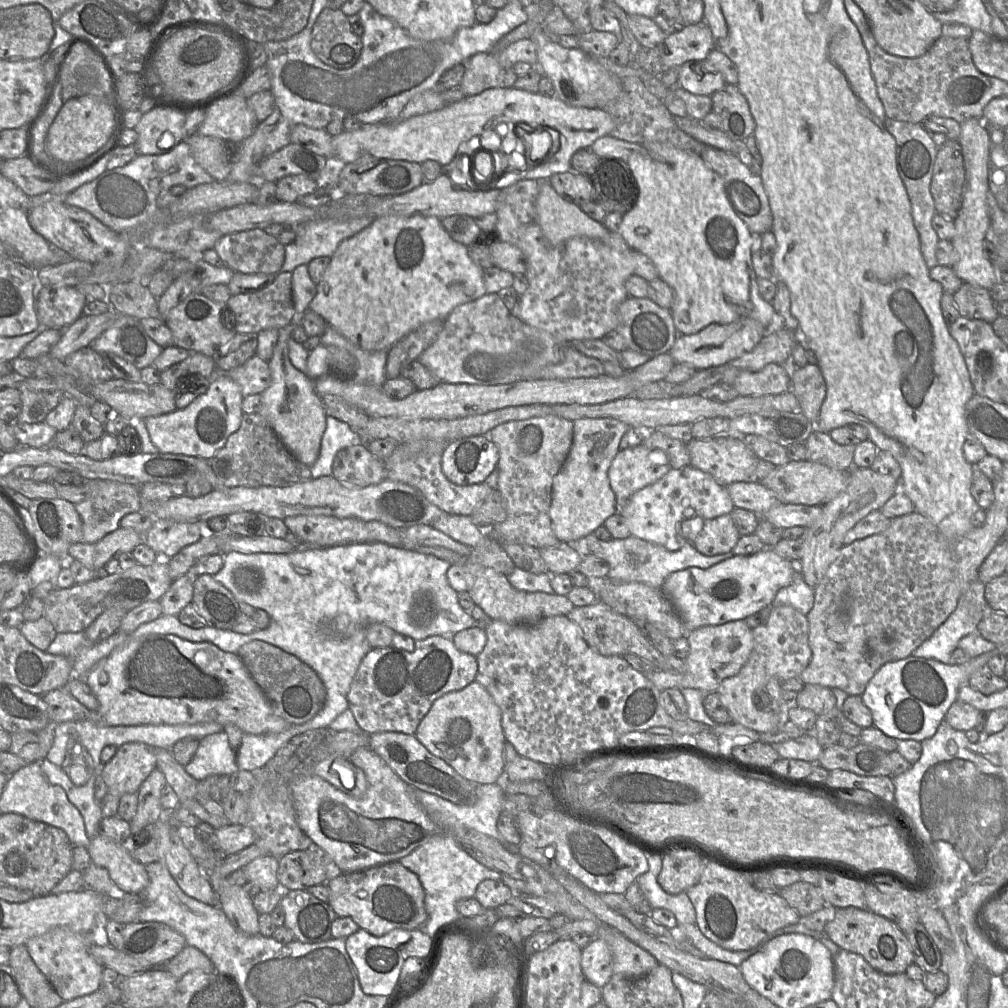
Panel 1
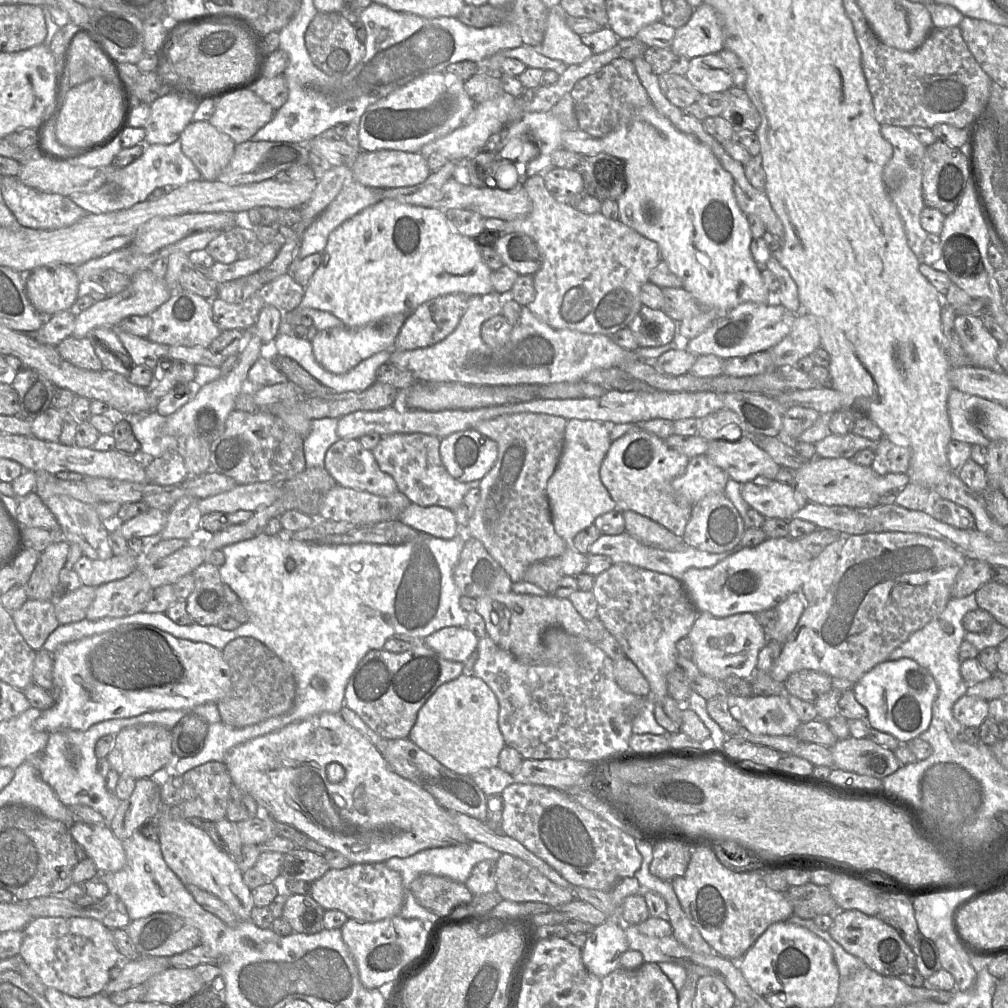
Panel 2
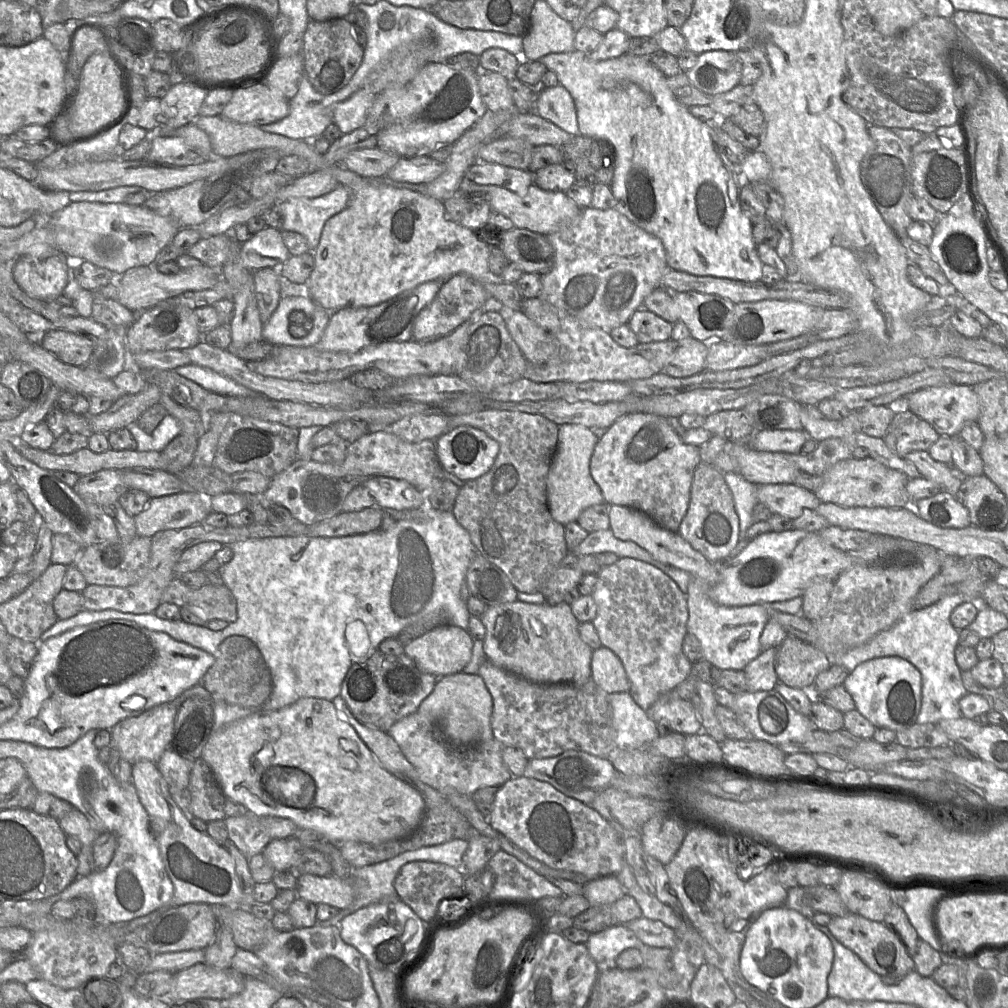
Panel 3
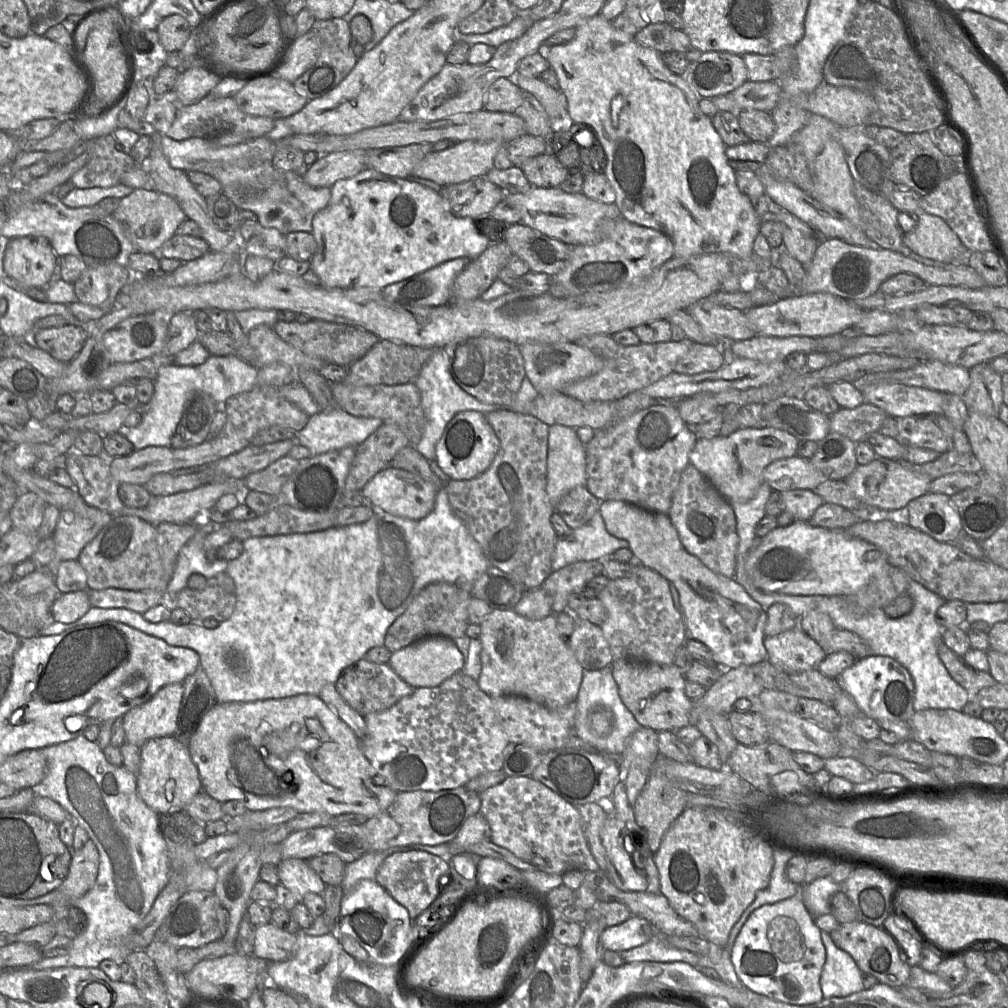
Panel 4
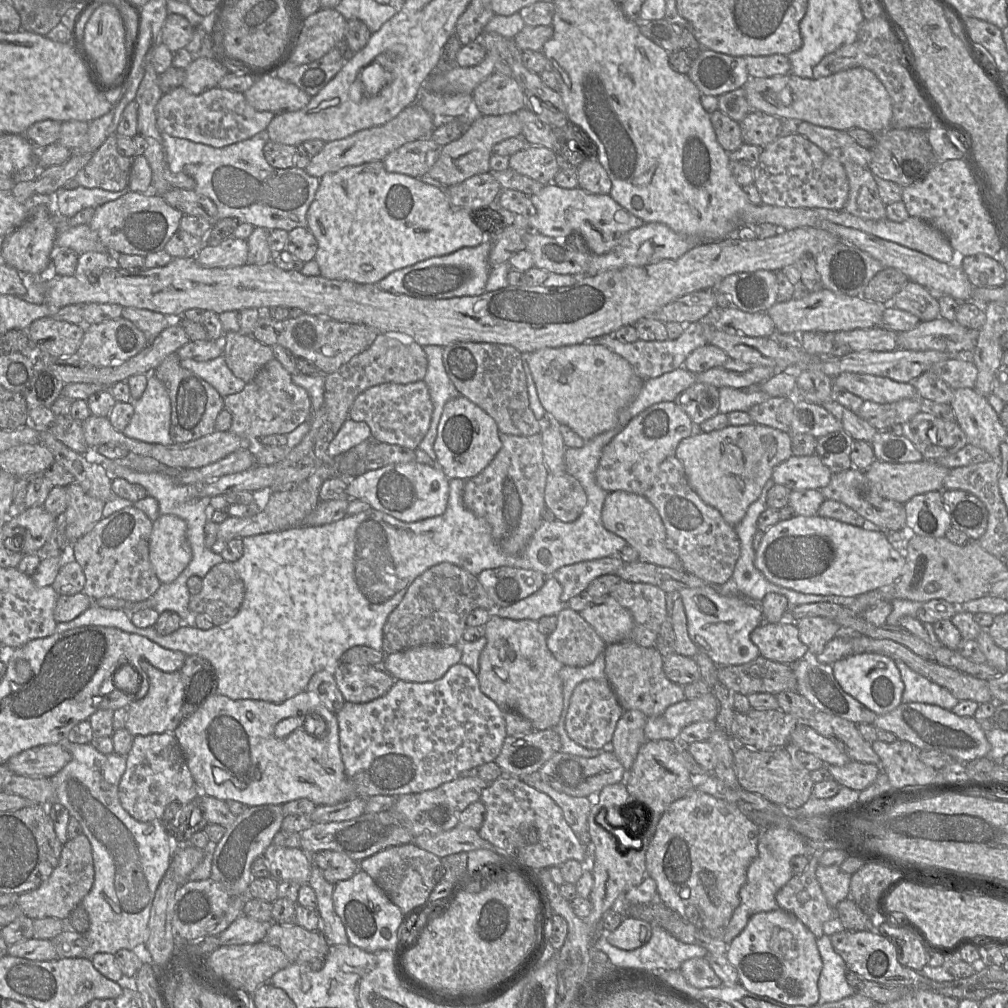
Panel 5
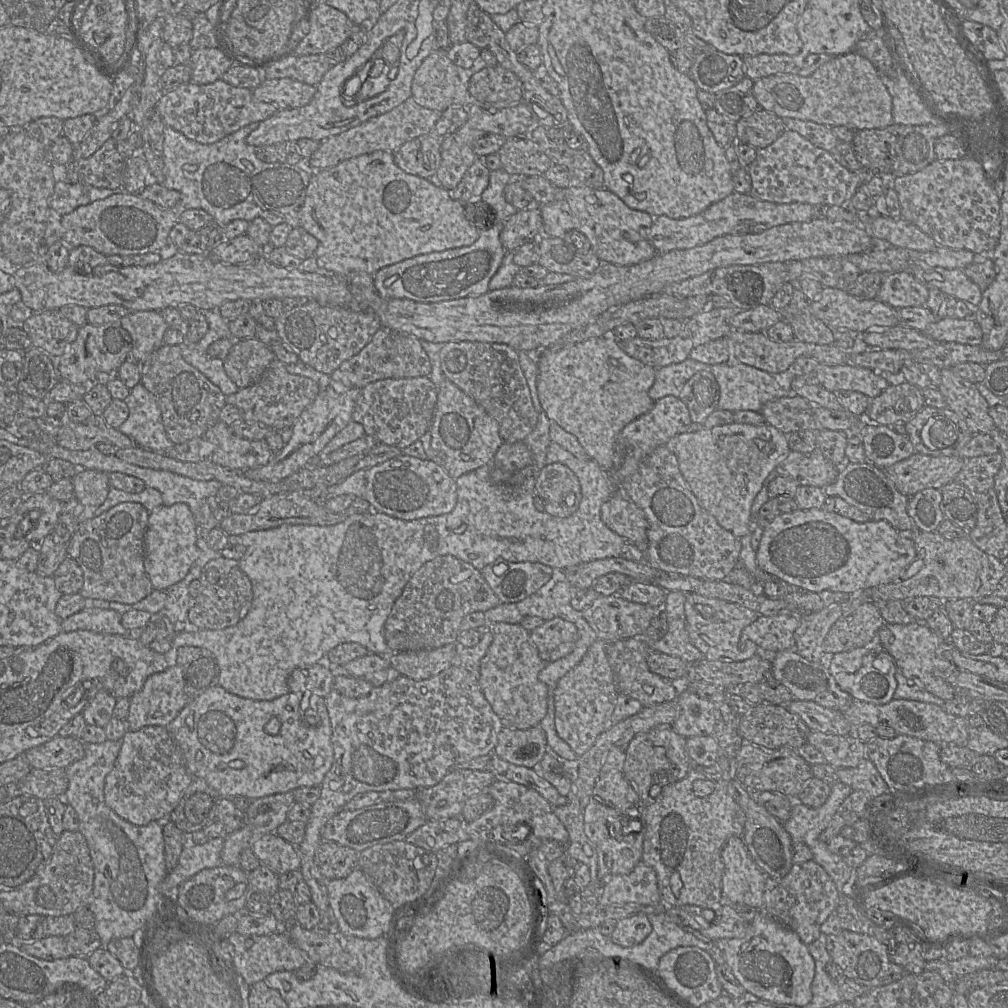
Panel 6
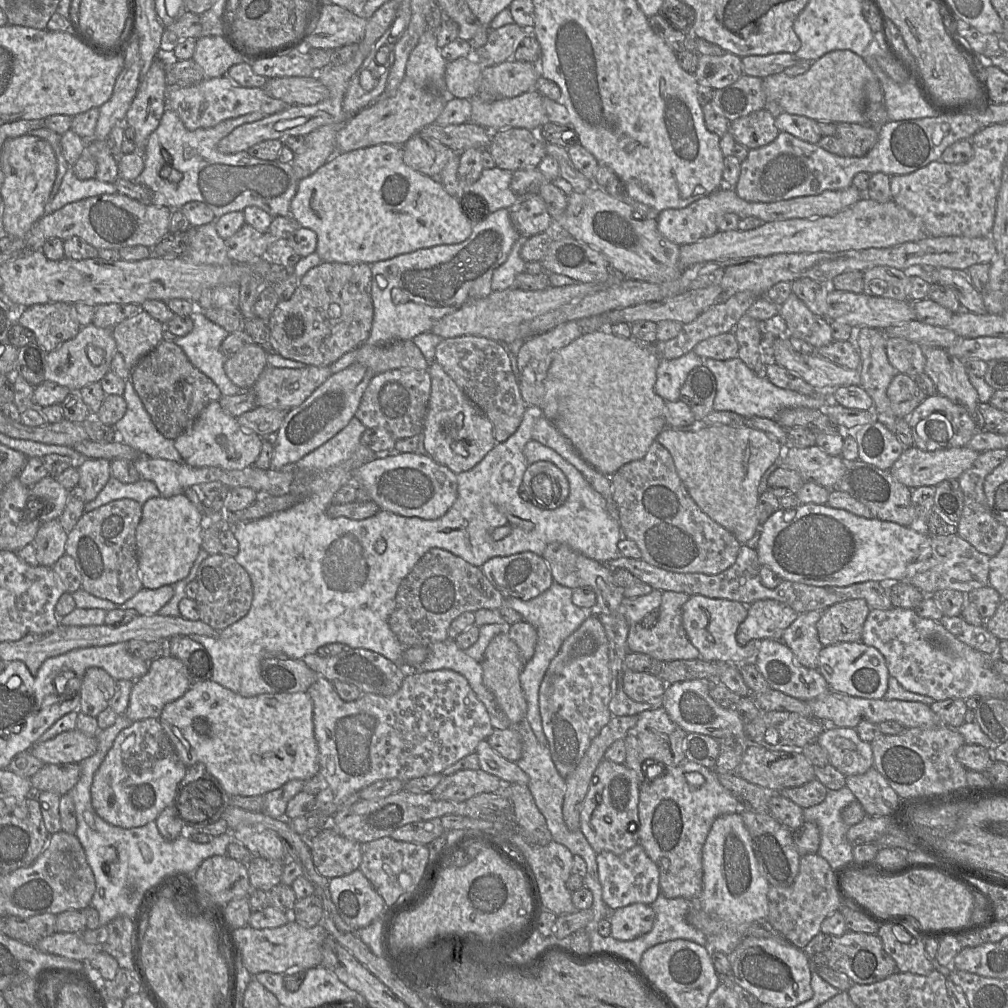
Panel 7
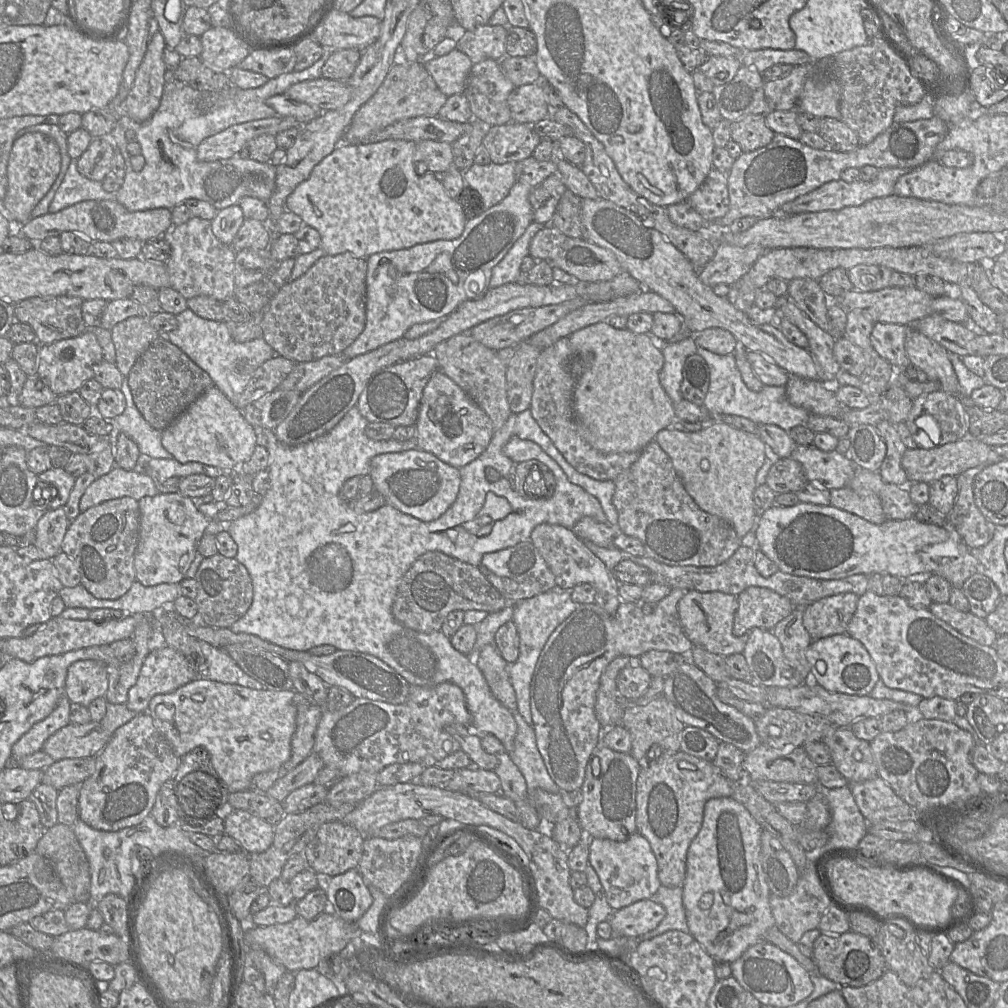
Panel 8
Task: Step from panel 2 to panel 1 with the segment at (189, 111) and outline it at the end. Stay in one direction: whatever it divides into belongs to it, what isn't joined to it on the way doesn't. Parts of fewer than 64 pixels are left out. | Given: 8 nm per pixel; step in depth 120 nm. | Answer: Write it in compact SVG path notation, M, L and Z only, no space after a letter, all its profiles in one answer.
M154 107L142 114L134 128L138 134L135 147L139 155L165 154L184 140L186 115L178 111Z

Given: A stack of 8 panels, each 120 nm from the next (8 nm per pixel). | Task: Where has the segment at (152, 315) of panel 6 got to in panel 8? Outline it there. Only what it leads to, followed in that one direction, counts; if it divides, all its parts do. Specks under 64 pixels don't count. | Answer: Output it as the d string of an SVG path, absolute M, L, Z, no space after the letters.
M133 316L111 329L116 351L116 366L122 375L128 376L138 357L159 337L148 316Z

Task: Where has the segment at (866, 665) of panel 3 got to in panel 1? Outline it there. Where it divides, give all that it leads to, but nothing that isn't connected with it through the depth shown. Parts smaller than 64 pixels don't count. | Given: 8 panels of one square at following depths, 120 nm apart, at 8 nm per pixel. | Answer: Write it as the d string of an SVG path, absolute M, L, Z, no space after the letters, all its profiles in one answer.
M997 650L974 657L964 664L945 664L936 659L908 656L889 661L870 679L861 695L871 710L873 726L896 740L923 741L937 731L958 692L979 668L987 665Z

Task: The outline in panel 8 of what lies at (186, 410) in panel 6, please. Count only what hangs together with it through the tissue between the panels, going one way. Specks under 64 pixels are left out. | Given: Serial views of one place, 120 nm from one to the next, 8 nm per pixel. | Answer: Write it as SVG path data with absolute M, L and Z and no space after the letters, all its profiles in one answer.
M160 336L138 357L128 375L128 384L137 409L159 431L171 425L199 396L214 385L207 372L181 349Z

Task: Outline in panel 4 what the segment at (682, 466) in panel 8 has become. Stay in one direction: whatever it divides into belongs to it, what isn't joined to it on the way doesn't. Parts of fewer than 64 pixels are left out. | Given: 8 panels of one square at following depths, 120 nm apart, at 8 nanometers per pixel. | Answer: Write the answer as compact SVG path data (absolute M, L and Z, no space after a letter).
M773 427L739 428L728 436L698 438L689 453L689 463L729 502L746 502L764 482L764 469L775 460L795 456L798 441L788 432Z

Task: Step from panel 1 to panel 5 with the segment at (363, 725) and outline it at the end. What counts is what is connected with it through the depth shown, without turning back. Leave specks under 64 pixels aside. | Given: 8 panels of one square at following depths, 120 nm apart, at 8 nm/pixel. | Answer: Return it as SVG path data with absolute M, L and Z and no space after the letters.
M338 663L332 671L343 697L353 703L366 703L385 695L396 681L382 666Z

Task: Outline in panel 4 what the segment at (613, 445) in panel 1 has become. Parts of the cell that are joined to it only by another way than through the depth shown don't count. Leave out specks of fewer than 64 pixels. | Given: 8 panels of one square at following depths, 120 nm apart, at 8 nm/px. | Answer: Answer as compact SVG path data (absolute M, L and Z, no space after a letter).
M549 426L547 494L554 506L570 490L587 485L587 452L576 429Z

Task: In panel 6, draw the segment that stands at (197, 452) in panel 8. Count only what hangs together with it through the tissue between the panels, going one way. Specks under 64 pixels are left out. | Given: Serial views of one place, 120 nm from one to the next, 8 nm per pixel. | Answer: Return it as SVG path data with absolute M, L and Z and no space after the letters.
M218 421L202 436L205 440L218 444L209 460L229 469L253 469L266 465L272 452L263 440L247 440L235 436L228 425Z

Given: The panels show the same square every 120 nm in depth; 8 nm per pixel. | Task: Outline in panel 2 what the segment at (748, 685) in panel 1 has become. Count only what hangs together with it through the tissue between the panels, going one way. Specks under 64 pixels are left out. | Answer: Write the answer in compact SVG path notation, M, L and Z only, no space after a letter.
M728 694L726 696L732 716L753 734L761 735L793 735L802 723L789 704L787 695L743 697Z

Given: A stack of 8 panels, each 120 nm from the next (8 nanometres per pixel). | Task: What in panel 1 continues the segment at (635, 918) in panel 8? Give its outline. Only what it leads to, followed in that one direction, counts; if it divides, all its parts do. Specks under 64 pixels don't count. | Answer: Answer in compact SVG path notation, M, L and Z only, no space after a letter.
M593 937L582 949L581 968L586 979L600 989L611 979L612 954L604 939Z

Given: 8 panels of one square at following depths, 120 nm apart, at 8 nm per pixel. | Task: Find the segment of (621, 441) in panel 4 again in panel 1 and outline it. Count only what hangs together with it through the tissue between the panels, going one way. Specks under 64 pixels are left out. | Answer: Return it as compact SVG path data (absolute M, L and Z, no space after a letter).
M643 443L619 450L609 469L610 486L618 507L638 490L655 483L671 470L667 455Z

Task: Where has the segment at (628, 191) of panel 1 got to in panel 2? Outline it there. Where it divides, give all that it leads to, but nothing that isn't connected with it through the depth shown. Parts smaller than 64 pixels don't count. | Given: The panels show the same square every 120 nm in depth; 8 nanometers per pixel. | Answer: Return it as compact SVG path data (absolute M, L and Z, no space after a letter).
M605 152L582 156L578 172L584 181L584 190L600 201L618 200L627 189L624 162Z

